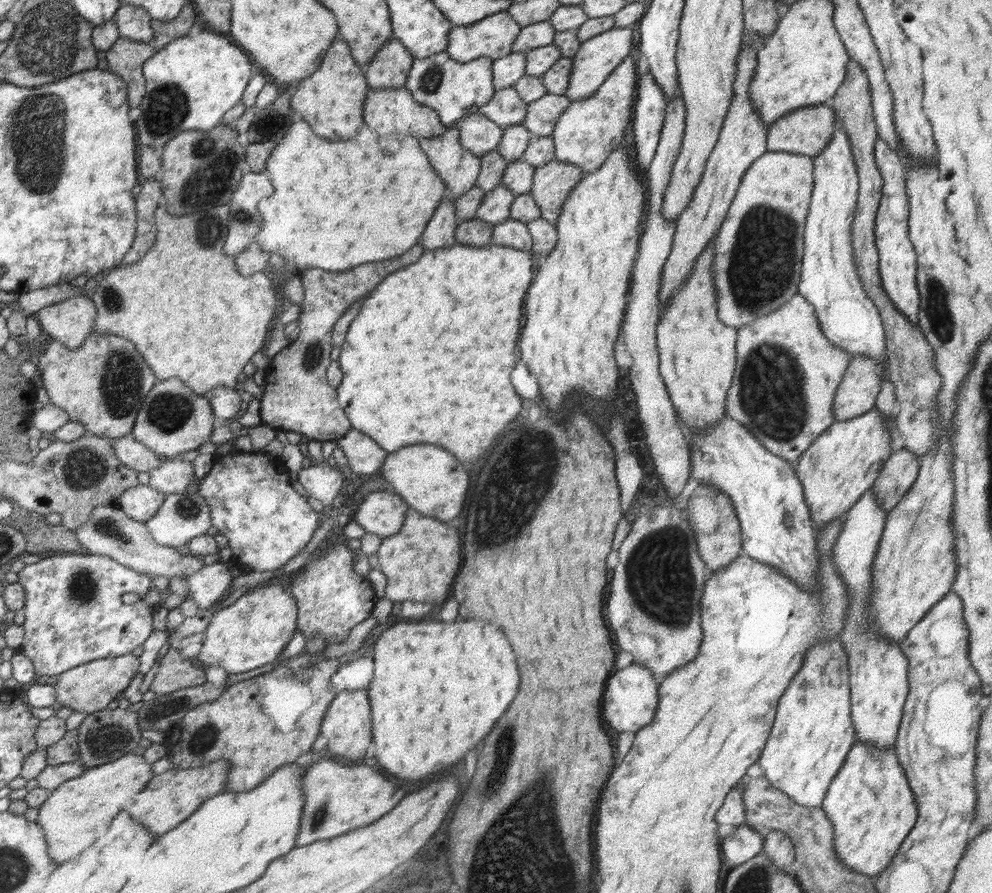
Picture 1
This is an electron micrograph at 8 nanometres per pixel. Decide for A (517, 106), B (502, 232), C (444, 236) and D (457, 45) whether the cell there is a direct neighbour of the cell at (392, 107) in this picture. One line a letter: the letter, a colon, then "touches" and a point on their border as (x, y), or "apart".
A: apart
B: apart
C: apart
D: apart

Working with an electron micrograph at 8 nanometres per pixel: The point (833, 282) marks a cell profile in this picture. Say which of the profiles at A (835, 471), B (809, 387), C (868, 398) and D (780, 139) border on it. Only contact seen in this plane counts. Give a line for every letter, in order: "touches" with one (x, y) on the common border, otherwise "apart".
A: touches (884, 415)
B: touches (820, 326)
C: touches (883, 368)
D: touches (830, 140)

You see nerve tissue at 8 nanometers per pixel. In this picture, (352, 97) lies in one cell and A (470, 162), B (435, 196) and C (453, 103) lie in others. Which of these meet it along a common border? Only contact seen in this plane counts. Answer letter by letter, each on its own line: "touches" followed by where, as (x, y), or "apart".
A: apart
B: touches (325, 136)
C: apart

